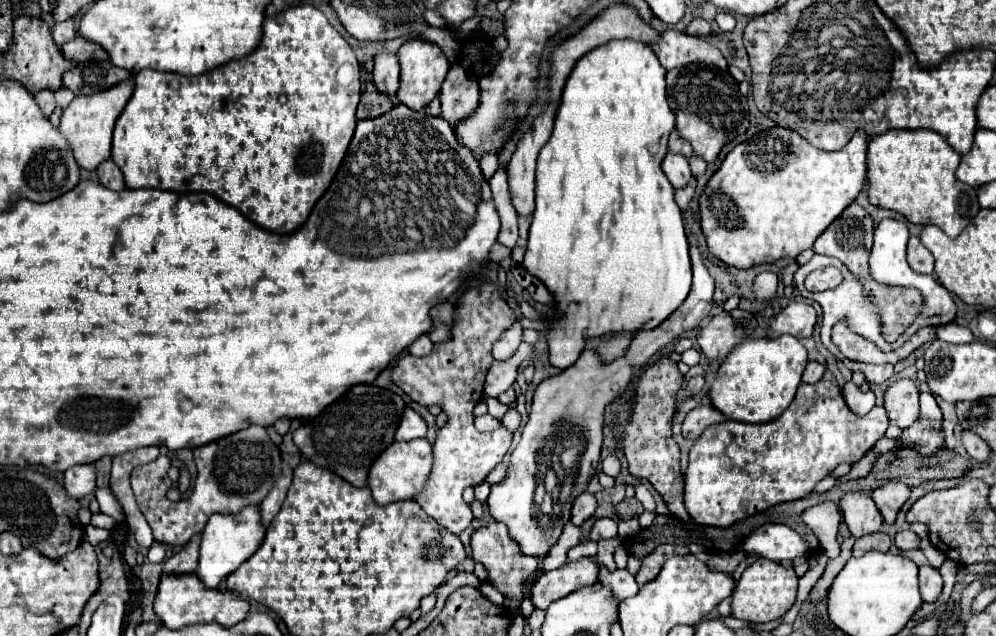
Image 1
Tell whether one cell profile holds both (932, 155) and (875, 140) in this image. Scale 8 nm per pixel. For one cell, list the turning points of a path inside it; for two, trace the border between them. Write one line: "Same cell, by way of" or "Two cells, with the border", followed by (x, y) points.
Same cell, by way of (930, 155), (902, 144)

